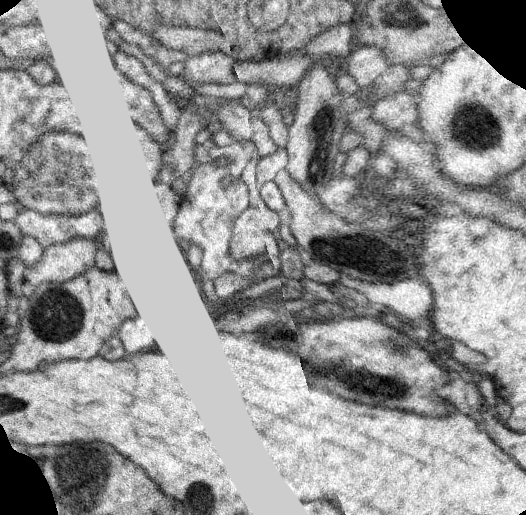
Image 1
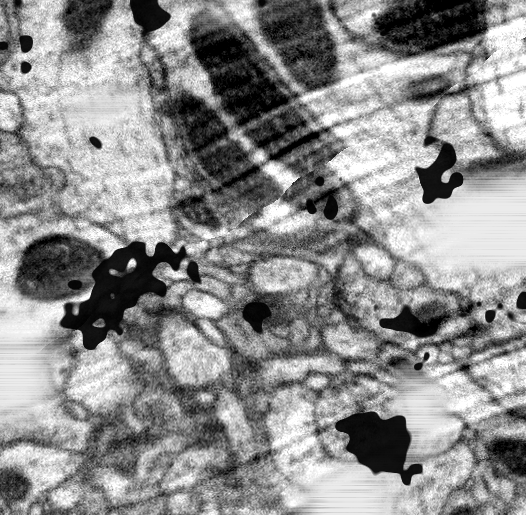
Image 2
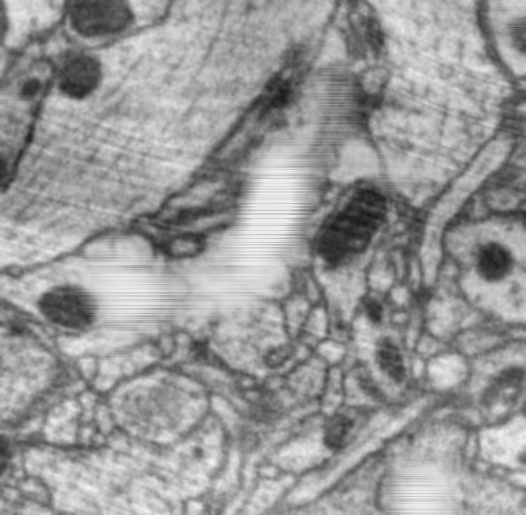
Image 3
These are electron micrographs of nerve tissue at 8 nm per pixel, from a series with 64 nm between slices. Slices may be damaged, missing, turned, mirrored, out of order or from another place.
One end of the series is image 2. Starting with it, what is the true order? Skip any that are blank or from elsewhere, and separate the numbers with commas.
2, 1, 3

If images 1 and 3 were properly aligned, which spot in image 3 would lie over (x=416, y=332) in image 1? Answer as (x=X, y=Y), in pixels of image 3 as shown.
(x=343, y=129)

